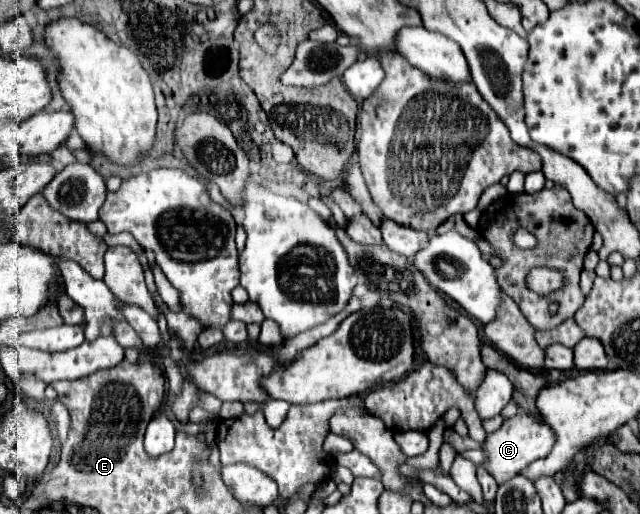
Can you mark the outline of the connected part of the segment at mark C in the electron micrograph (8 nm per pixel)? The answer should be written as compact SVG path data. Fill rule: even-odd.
M518 413L512 419L506 419L502 427L490 435L486 435L486 441L482 443L482 451L486 453L486 461L482 467L496 479L498 485L508 481L510 477L518 475L522 469L526 469L532 461L542 459L550 453L554 447L554 431L548 425L542 425L528 413Z

